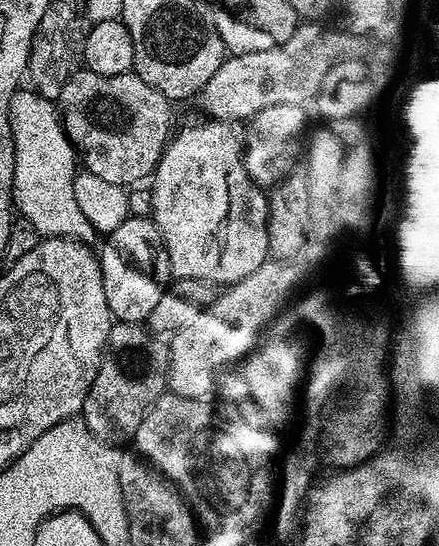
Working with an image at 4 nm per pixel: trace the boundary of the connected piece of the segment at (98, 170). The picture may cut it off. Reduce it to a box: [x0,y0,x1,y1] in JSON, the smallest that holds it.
[57,68,172,188]

